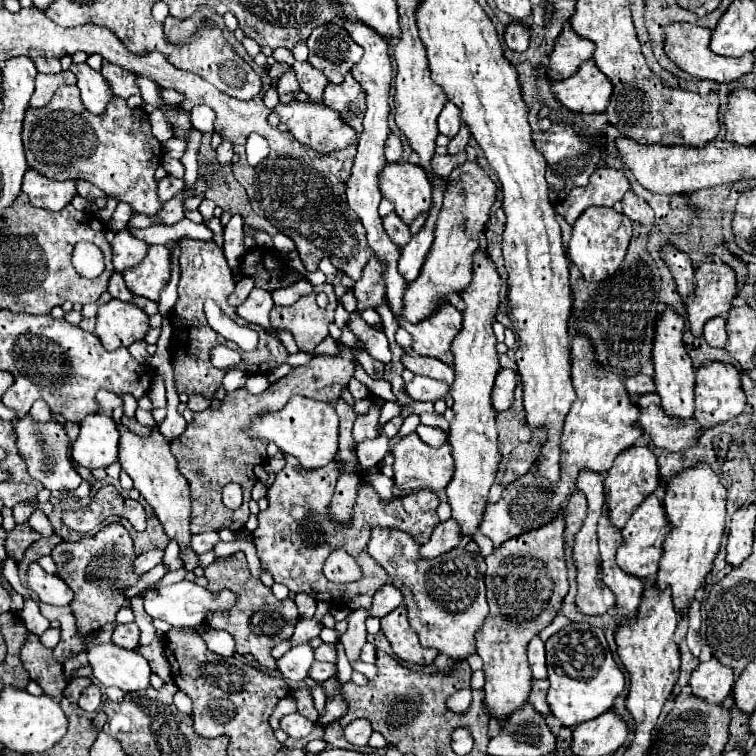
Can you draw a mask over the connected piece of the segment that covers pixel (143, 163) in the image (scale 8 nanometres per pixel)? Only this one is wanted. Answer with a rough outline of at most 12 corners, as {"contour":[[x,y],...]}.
{"contour":[[78,86],[28,108],[30,168],[88,180],[132,214],[162,210],[162,144],[114,96],[96,116]]}

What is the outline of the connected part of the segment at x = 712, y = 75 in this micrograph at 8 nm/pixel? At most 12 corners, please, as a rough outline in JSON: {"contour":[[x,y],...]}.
{"contour":[[664,28],[664,54],[698,80],[730,82],[752,72],[754,54],[722,58],[712,30]]}

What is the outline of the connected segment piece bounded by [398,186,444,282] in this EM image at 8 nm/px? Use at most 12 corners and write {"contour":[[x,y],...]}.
{"contour":[[433,188],[426,224],[400,248],[398,272],[412,282],[434,242],[444,188]]}

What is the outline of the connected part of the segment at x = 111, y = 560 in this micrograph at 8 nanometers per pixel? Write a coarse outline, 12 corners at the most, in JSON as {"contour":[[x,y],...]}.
{"contour":[[120,524],[52,552],[82,638],[114,622],[134,574]]}

